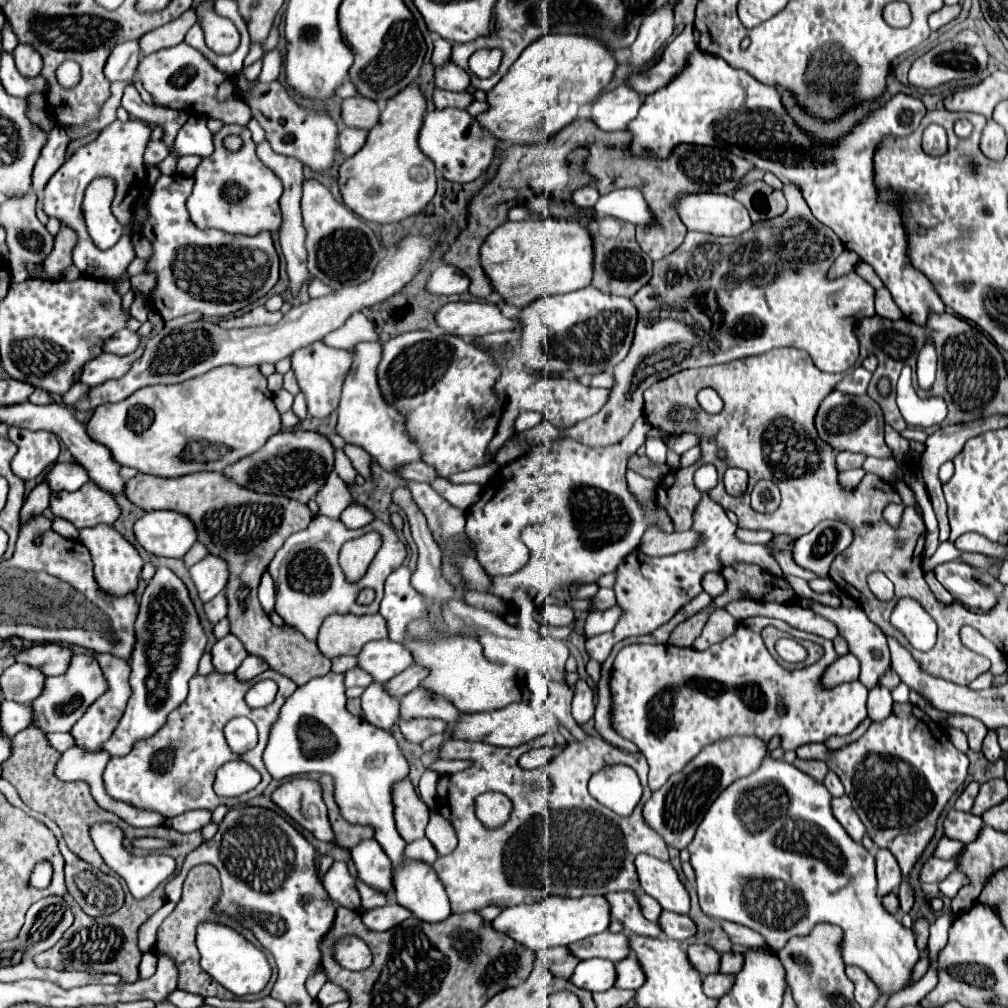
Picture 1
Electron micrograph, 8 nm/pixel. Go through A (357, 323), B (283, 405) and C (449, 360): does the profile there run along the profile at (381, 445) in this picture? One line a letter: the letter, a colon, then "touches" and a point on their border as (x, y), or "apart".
A: touches (365, 342)
B: apart
C: touches (396, 407)

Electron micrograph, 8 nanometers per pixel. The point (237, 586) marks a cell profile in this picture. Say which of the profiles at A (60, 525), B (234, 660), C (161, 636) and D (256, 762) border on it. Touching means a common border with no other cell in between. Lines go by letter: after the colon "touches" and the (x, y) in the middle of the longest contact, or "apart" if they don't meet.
A: apart
B: touches (241, 641)
C: apart
D: touches (285, 675)

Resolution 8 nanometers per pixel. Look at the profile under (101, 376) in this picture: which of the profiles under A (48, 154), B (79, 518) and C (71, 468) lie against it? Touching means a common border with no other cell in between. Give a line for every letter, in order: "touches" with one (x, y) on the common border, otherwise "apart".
A: apart
B: apart
C: apart

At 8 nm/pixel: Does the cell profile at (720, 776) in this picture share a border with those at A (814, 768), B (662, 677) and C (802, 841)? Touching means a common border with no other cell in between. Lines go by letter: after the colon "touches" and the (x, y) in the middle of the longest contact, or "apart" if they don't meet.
A: apart
B: touches (705, 747)
C: touches (719, 794)

